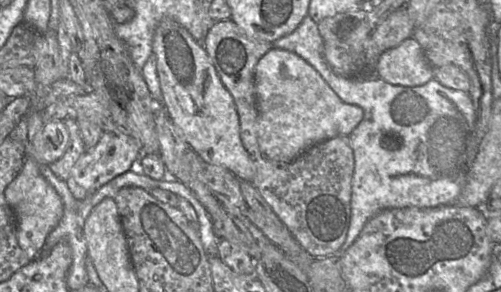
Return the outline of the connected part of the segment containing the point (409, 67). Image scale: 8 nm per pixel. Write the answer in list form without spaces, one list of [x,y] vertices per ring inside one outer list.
[[[413,36],[384,51],[376,64],[375,75],[392,85],[414,87],[434,77],[434,68]]]

